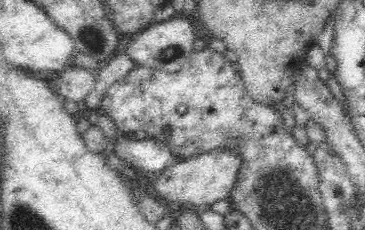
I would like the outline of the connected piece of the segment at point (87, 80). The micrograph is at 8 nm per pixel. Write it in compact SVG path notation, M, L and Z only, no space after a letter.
M68 66L68 68L57 73L56 81L53 82L56 93L62 99L81 104L90 90L94 88L98 72L98 69Z

